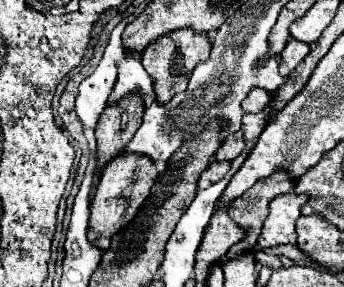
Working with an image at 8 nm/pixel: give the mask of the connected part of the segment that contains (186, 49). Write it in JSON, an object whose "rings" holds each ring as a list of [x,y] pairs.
{"rings":[[[179,29],[175,33],[165,33],[159,41],[153,41],[153,45],[147,45],[147,49],[141,55],[141,63],[151,73],[155,81],[155,95],[159,103],[169,101],[175,93],[185,91],[189,75],[193,67],[209,57],[211,41],[207,33],[195,33],[193,29]]]}

